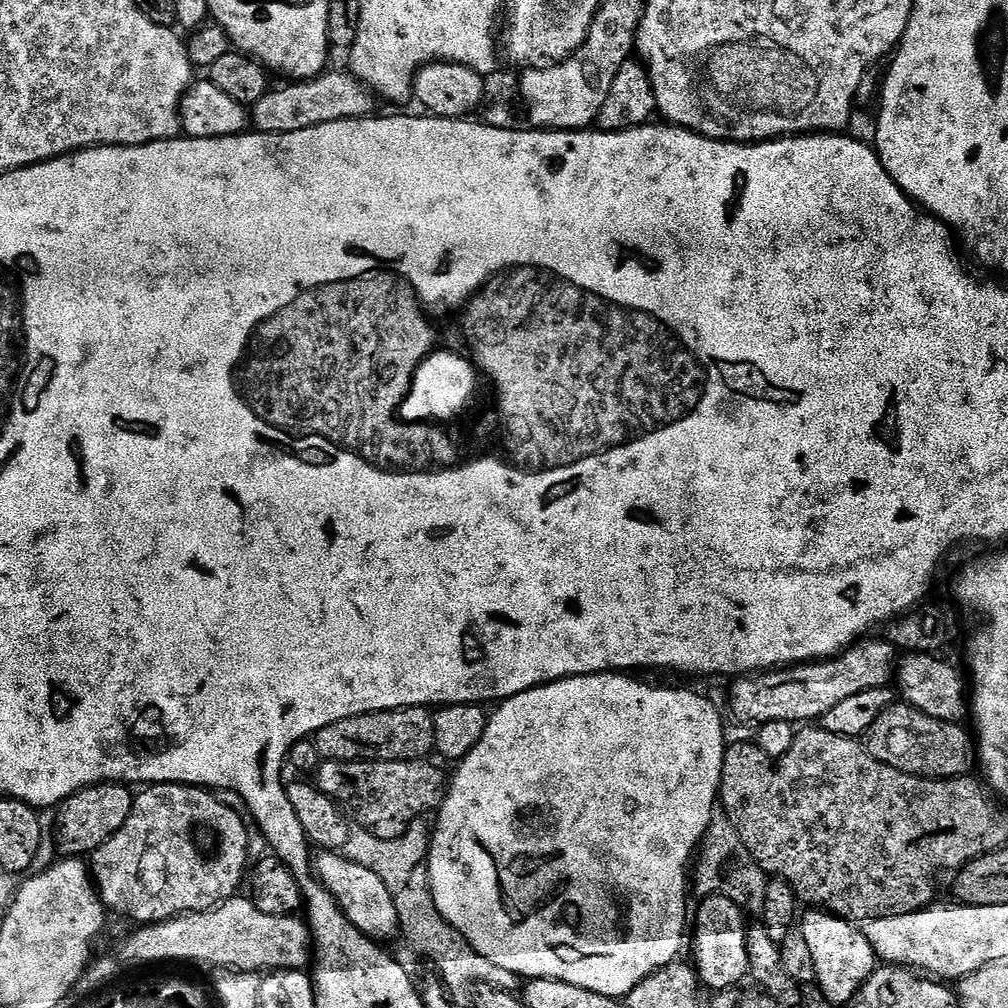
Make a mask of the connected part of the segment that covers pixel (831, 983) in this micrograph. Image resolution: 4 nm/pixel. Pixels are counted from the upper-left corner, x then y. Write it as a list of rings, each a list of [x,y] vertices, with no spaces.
[[[808,910],[799,921],[798,930],[802,938],[810,946],[810,954],[814,958],[816,971],[815,987],[832,1004],[851,1005],[860,987],[872,977],[878,967],[878,957],[874,946],[866,938],[866,934],[853,921],[834,916],[823,910]]]

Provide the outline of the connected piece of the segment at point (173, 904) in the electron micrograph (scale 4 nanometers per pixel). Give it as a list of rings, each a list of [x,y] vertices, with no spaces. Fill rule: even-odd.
[[[154,784],[141,792],[144,793],[141,796],[139,793],[132,801],[126,826],[90,857],[92,879],[105,909],[109,913],[129,916],[137,920],[137,925],[143,926],[171,920],[185,912],[207,912],[209,908],[233,899],[244,880],[244,867],[250,864],[249,825],[245,817],[240,817],[230,805],[223,804],[219,795],[193,788],[191,784]]]

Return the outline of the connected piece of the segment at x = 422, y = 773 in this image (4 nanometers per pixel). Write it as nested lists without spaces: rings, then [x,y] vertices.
[[[425,758],[423,760],[355,760],[354,762],[338,762],[337,760],[324,760],[321,763],[320,769],[314,774],[314,783],[316,787],[322,790],[322,794],[326,794],[330,799],[336,801],[341,808],[344,809],[345,813],[359,827],[367,828],[369,832],[375,832],[378,838],[383,840],[397,840],[400,835],[404,832],[407,832],[409,826],[413,824],[415,820],[427,817],[427,812],[435,813],[439,809],[440,805],[444,803],[444,796],[448,792],[448,785],[450,783],[449,777],[444,776],[444,772],[436,764],[431,764],[433,761],[431,759]]]

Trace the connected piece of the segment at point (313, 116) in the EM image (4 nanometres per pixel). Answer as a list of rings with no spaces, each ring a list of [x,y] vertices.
[[[325,70],[319,76],[309,80],[297,80],[285,83],[285,88],[273,87],[265,96],[258,98],[258,102],[251,105],[250,124],[257,132],[269,132],[270,134],[290,134],[294,130],[310,130],[310,126],[322,126],[326,122],[338,122],[339,120],[358,120],[365,116],[373,115],[377,111],[377,97],[371,88],[361,84],[351,71],[332,72]]]

